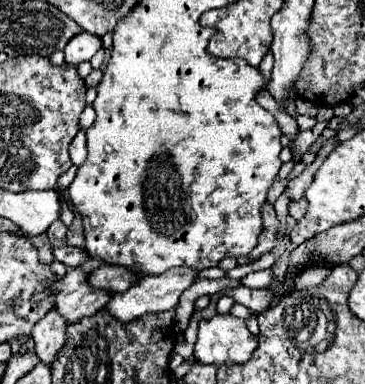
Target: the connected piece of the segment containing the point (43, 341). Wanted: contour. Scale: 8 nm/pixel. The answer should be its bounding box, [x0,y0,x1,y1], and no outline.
[32,309,66,365]

